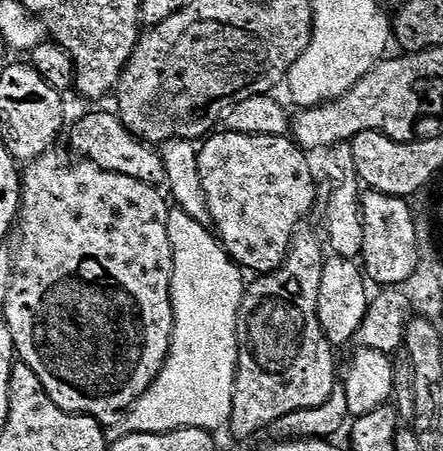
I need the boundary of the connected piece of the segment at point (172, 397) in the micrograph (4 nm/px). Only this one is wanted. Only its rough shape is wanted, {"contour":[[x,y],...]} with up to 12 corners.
{"contour":[[171,210],[174,332],[121,430],[225,428],[239,267]]}

